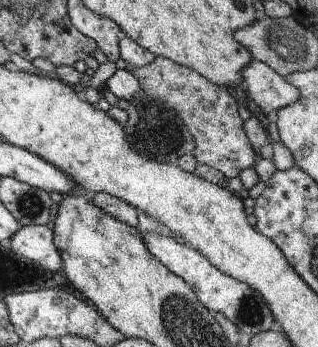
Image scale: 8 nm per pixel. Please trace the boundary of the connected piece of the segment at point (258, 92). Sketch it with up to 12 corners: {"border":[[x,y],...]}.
{"border":[[264,62],[241,69],[243,89],[266,114],[299,91]]}

